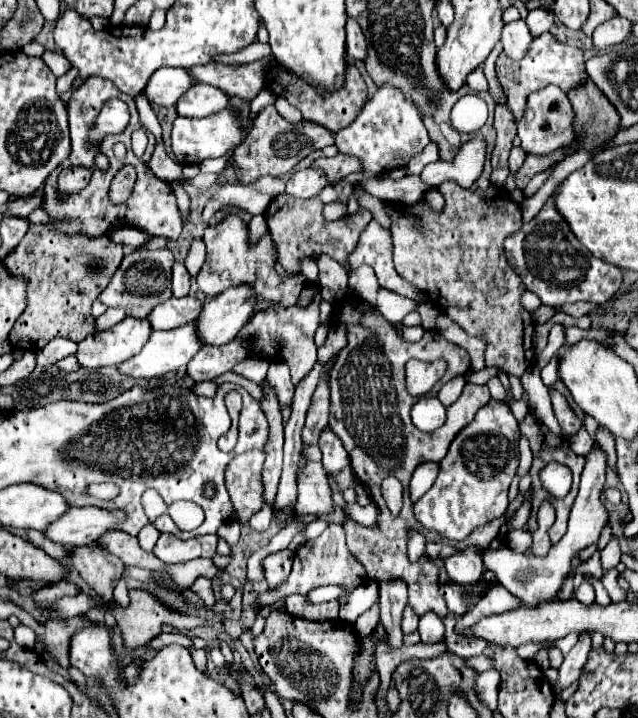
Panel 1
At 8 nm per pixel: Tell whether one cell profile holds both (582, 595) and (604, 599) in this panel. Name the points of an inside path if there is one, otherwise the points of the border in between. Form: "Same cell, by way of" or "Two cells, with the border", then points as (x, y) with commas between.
Two cells, with the border (586, 579), (589, 582), (591, 582), (591, 584), (593, 584), (595, 590), (596, 603)

